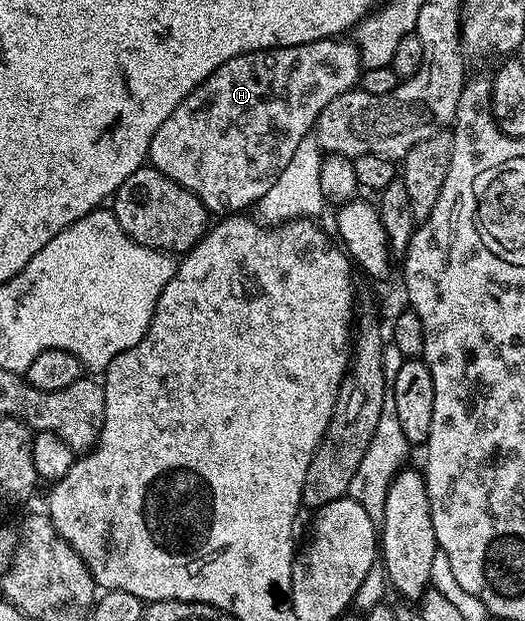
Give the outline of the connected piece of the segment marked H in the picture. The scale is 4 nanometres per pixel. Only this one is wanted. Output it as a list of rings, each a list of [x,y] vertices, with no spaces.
[[[322,38],[300,46],[278,46],[276,50],[254,50],[248,54],[237,56],[233,60],[221,64],[221,68],[214,70],[195,91],[189,96],[185,96],[185,100],[181,100],[181,104],[177,104],[177,108],[173,108],[169,120],[165,120],[165,124],[161,124],[161,128],[157,128],[157,132],[151,137],[150,165],[165,176],[169,176],[169,180],[181,184],[181,188],[193,192],[203,201],[203,207],[212,215],[231,216],[236,212],[246,211],[243,210],[246,206],[254,207],[259,199],[265,196],[265,192],[269,192],[269,188],[273,188],[273,180],[277,180],[277,176],[281,176],[285,164],[289,164],[293,152],[297,152],[301,140],[314,131],[315,122],[323,109],[333,100],[337,100],[337,96],[356,89],[360,73],[359,50],[355,47],[354,41],[339,38]]]

